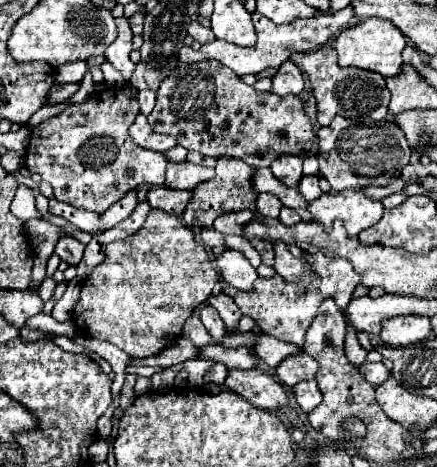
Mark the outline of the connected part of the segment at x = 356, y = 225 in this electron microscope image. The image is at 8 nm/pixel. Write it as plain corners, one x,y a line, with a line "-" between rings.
345,190
339,194
321,194
309,204
309,212
315,216
315,222
327,230
333,228
335,220
343,220
349,236
357,236
365,228
375,226
385,208
379,200
365,196
361,190

